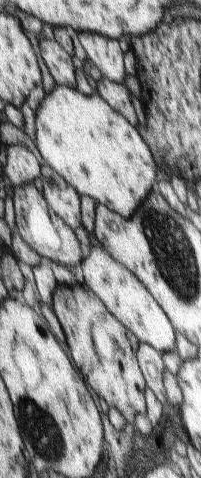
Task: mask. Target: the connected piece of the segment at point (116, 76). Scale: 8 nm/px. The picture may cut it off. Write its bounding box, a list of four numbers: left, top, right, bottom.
[78,31,127,83]

